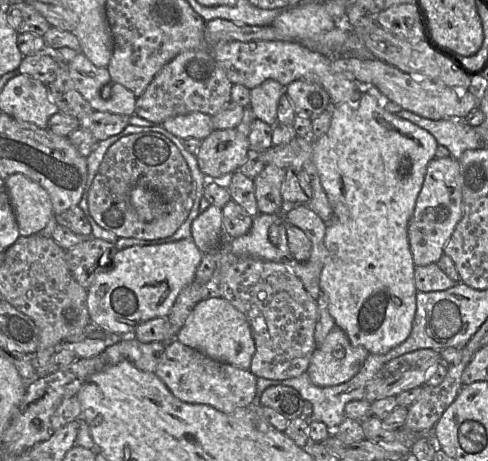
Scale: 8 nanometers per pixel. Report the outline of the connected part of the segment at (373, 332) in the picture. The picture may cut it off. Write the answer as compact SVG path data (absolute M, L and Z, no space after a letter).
M362 87L352 100L332 106L332 118L328 131L313 141L312 161L315 164L321 185L331 206L331 219L326 222L324 244L327 250L325 265L320 275L320 290L328 298L328 309L335 325L341 328L354 346L364 347L371 354L386 354L403 343L410 335L416 312L415 264L408 240L408 224L413 215L419 192L422 188L428 163L435 158L438 147L436 139L428 131L408 120L391 114L383 108L383 98L376 88Z

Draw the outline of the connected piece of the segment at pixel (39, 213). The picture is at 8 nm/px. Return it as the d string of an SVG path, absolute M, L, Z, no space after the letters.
M22 173L5 180L21 236L39 233L45 228L53 212L48 192L37 182Z

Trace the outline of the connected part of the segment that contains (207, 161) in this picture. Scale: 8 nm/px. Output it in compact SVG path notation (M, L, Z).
M236 128L214 130L201 140L195 157L205 177L219 178L237 171L250 148L248 137Z

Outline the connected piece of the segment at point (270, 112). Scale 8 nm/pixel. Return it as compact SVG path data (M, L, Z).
M268 79L250 90L250 103L255 118L271 127L277 122L277 107L286 87L275 80Z

